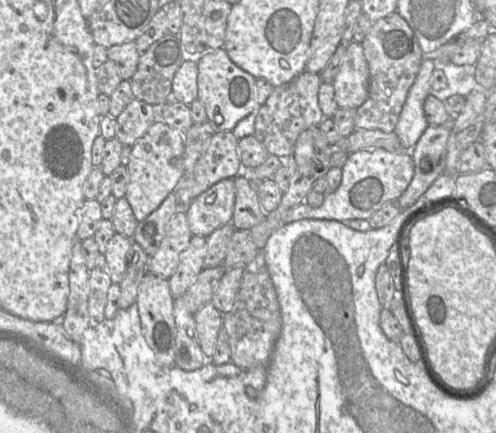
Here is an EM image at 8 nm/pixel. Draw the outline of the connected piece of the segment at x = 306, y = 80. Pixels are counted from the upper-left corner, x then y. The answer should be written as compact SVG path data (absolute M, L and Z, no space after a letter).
M303 71L292 81L274 87L267 100L257 108L254 135L269 155L286 158L291 153L298 136L324 119L325 116L318 104L321 83L319 73Z

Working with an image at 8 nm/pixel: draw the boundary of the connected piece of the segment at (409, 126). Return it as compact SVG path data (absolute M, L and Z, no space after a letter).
M424 57L394 129L402 146L409 151L416 145L429 125L425 117L424 102L432 91L434 69L434 60L431 57Z

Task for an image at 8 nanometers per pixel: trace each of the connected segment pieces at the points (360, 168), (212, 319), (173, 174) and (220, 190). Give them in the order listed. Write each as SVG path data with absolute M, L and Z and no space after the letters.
M365 148L349 154L342 167L342 181L340 186L330 194L324 194L324 202L320 207L313 208L306 202L290 209L284 217L284 224L302 219L326 219L348 221L350 219L369 219L382 206L397 201L409 186L415 174L414 160L409 153L398 154L384 148Z
M208 302L194 314L199 343L206 362L213 357L218 334L223 328L223 316L212 302Z
M159 117L132 146L130 161L127 165L129 183L125 198L138 222L143 221L155 211L179 186L184 174L184 150L184 135Z
M225 178L217 182L213 186L211 186L205 192L200 194L198 197L196 197L186 208L180 208L180 209L185 209L188 225L192 235L208 237L216 229L228 223L232 223L235 199L236 199L236 188L234 183L234 178Z

